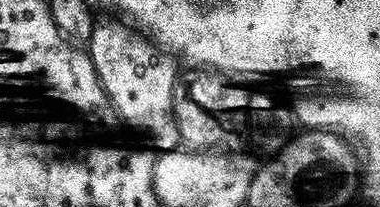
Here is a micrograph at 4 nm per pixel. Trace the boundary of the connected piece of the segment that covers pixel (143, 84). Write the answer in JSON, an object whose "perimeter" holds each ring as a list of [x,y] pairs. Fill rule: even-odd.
{"perimeter":[[[99,22],[90,38],[88,54],[119,120],[138,131],[146,131],[159,152],[175,150],[179,146],[180,123],[174,120],[174,67],[169,63],[171,60],[159,54],[145,35],[122,23]]]}

